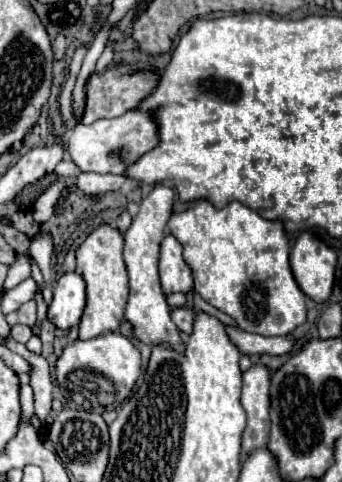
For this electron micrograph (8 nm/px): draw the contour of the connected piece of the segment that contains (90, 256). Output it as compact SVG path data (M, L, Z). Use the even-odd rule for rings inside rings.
M112 226L96 228L76 250L76 270L86 282L86 308L78 326L78 338L90 340L104 332L116 332L124 320L128 300L128 274L122 258L122 234Z

